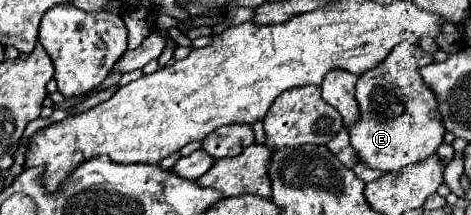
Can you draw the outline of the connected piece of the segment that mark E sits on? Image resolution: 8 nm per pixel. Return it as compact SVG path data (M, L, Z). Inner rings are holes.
M408 42L392 48L388 58L364 72L356 82L356 100L362 118L348 128L352 148L370 168L392 172L432 156L444 140L444 124L438 112L436 94L428 90L420 68L432 64L432 54Z

